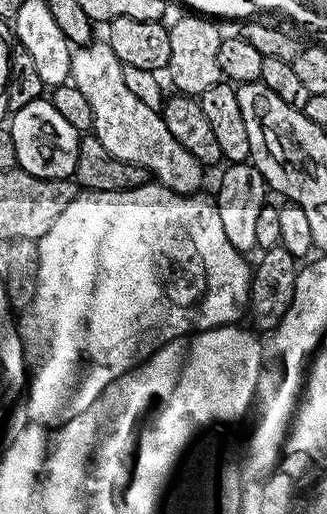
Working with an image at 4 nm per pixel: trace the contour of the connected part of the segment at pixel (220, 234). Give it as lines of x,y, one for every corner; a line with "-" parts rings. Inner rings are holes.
149,182
143,184
141,188
131,188
125,192
90,192
85,191
83,194
77,195
74,202
70,202
70,206
66,206
66,210
62,210
62,214
58,214
58,218
54,218
54,226
50,226
50,230
38,241
40,245
40,265
38,266
38,290
34,294
34,302
27,312
23,313
18,320
18,331
20,339
24,341
24,358
27,367
30,369
30,387
26,392
26,404
28,400
28,420
31,423
39,424
45,428
54,428
58,424
70,422
70,418
78,418
78,414
82,414
82,410
90,410
90,406
94,406
94,402
106,390
106,386
110,386
110,382
114,382
122,374
126,374
130,369
138,367
143,360
148,359
157,348
166,346
172,340
177,340
180,336
189,336
191,332
205,332
211,328
221,328
227,324
236,324
239,316
246,312
248,304
248,295
252,289
252,270
253,265
248,264
248,260
241,249
235,248
230,242
230,238
226,238
226,229
222,227
222,216
218,214
218,206
211,199
208,200
204,194
181,194
165,188
159,182

